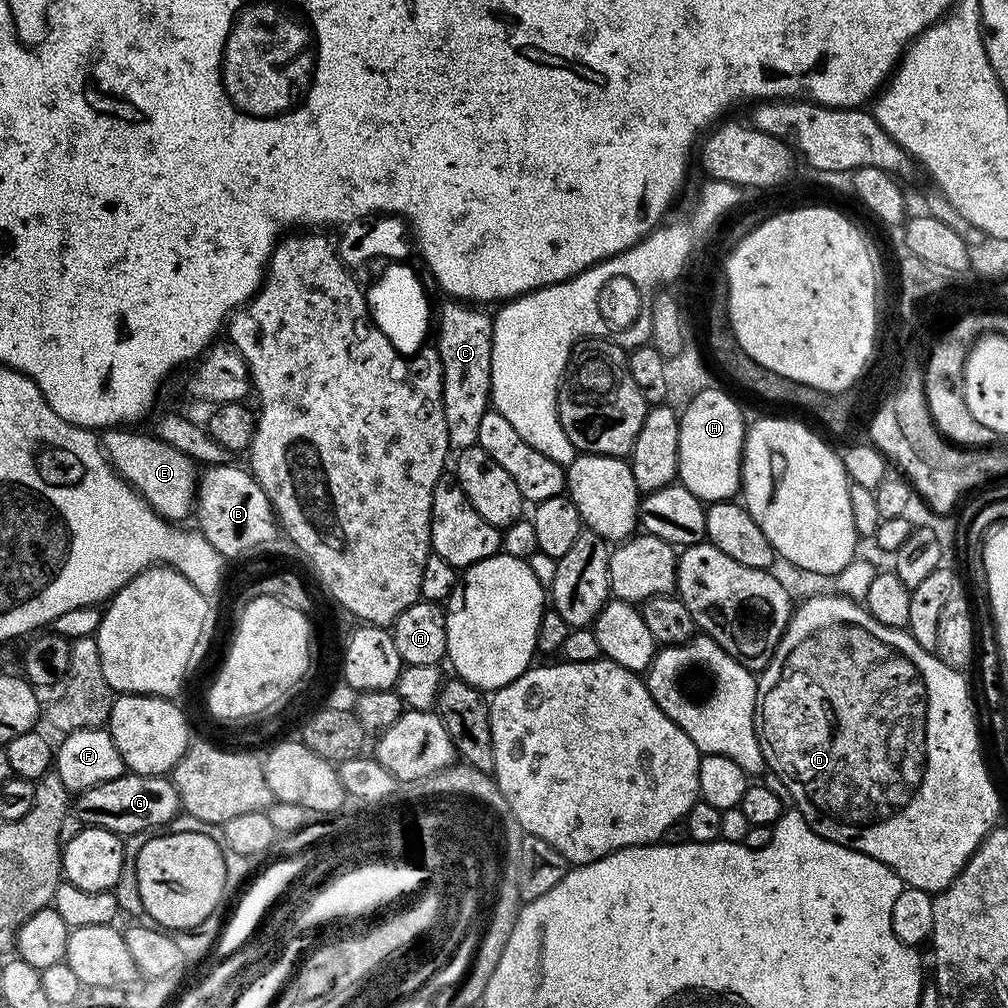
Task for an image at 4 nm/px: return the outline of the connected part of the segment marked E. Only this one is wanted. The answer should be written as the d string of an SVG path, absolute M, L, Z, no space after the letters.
M121 426L105 431L102 447L109 464L123 476L143 499L159 512L160 517L169 522L184 522L193 515L198 491L198 465L182 450L174 450L170 442L162 442L147 431L129 430Z

